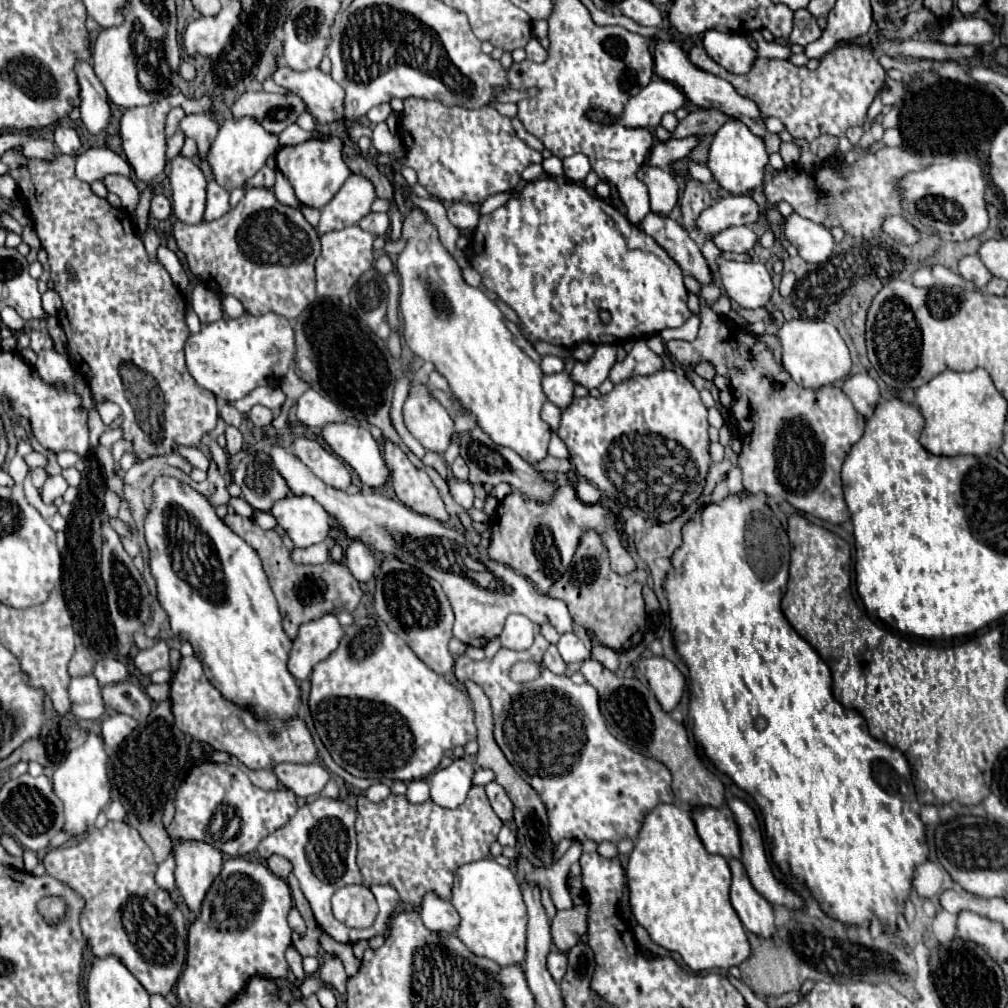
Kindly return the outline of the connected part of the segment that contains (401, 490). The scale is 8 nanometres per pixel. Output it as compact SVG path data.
M387 442L383 448L383 458L389 468L389 484L393 486L395 496L409 506L411 510L431 516L439 522L447 522L449 514L445 510L445 504L433 486L431 478L425 474L425 470L415 468L409 458L403 454L403 450Z

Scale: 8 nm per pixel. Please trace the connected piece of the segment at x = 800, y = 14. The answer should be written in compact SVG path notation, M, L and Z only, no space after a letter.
M797 10L797 14L795 14L795 28L793 28L787 44L789 46L793 46L793 44L807 46L813 40L817 40L821 36L821 32L823 30L817 26L815 18L807 10Z

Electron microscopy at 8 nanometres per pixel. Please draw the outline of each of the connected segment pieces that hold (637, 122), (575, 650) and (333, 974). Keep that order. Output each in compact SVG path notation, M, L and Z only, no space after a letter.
M651 80L637 96L631 96L617 116L611 116L599 108L587 110L587 118L597 124L621 124L627 128L655 128L663 114L675 112L685 104L683 92L667 80Z
M573 632L563 634L563 636L561 636L561 640L559 640L559 644L557 644L557 648L559 648L561 658L563 658L567 664L591 658L589 648L587 648L587 646L581 642L581 638L579 638L579 636L575 636Z
M329 956L325 958L325 962L319 966L319 978L335 988L339 994L345 994L345 986L347 986L347 974L343 970L343 964L337 956Z

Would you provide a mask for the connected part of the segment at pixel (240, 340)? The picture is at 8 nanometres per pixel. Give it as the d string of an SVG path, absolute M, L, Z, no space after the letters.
M279 314L251 316L237 320L217 320L203 324L197 334L191 334L185 344L187 370L199 386L213 392L217 398L235 402L251 394L257 386L277 386L289 364L295 358L293 328L287 318Z

